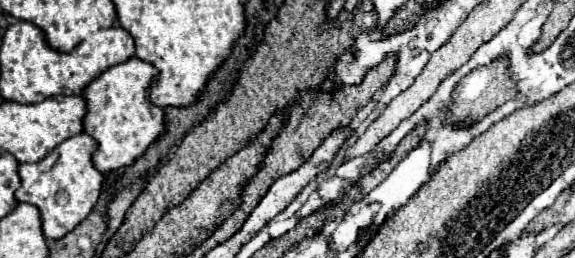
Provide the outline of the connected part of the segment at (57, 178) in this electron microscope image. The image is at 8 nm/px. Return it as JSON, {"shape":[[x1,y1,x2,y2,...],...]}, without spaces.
{"shape":[[76,134,62,144,58,144,48,156,34,164,20,164,20,188,16,190,18,202,36,204,42,218,42,232,50,240,64,238,72,232,96,206,98,196,102,192,104,174,98,172,92,164,92,152,96,142,88,134]]}

